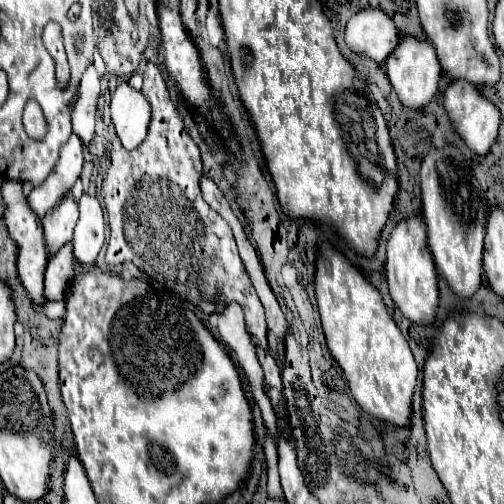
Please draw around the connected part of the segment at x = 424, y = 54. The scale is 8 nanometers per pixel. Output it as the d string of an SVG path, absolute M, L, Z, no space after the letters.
M411 35L403 37L401 43L395 47L395 51L387 57L385 61L385 69L387 69L387 77L395 89L395 93L399 95L401 103L405 107L413 107L413 109L421 109L425 107L433 95L437 95L439 91L439 79L441 79L441 67L439 67L439 59L435 55L435 47L431 47L431 43L415 39Z

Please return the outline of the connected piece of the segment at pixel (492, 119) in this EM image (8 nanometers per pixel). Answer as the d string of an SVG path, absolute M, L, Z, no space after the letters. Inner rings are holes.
M455 79L443 93L443 103L445 109L449 113L449 119L455 127L455 131L465 139L465 143L469 145L471 151L475 151L477 155L485 155L489 151L489 147L495 143L497 139L497 129L499 129L499 109L479 93L479 89L471 83L467 83L465 79Z

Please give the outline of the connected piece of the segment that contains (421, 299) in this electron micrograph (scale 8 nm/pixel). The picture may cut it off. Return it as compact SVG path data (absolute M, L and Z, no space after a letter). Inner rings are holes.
M409 215L393 227L387 239L385 275L391 299L405 317L409 317L415 323L431 323L435 319L435 309L439 303L437 271L435 263L431 263L431 253L427 251L427 227L423 227L421 215Z

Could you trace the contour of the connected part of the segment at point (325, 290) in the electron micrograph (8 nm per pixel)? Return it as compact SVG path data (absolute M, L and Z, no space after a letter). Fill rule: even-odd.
M325 243L317 253L317 271L315 271L315 293L317 293L317 307L321 313L321 325L327 339L327 347L333 359L343 369L351 395L361 405L361 409L377 419L383 419L393 425L407 425L411 415L411 395L417 383L417 363L413 359L411 347L403 337L401 329L393 321L383 303L383 297L377 287L373 287L367 277L331 243Z

